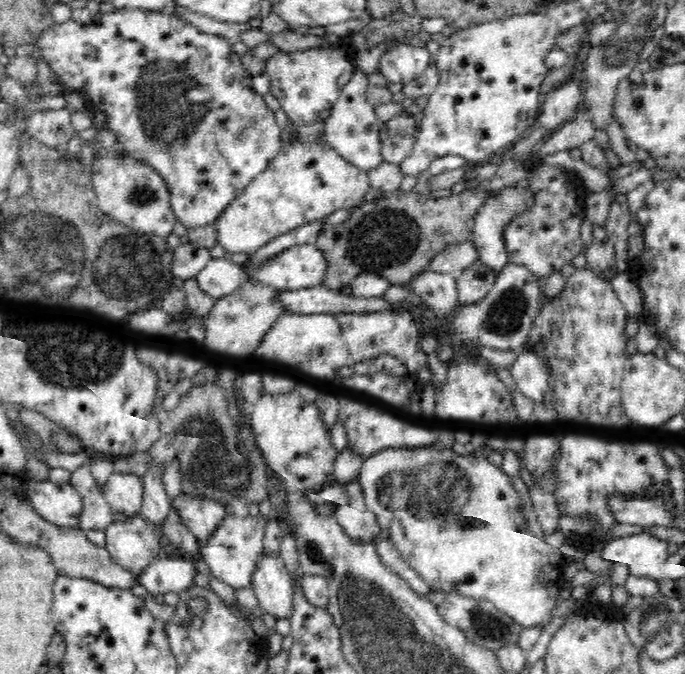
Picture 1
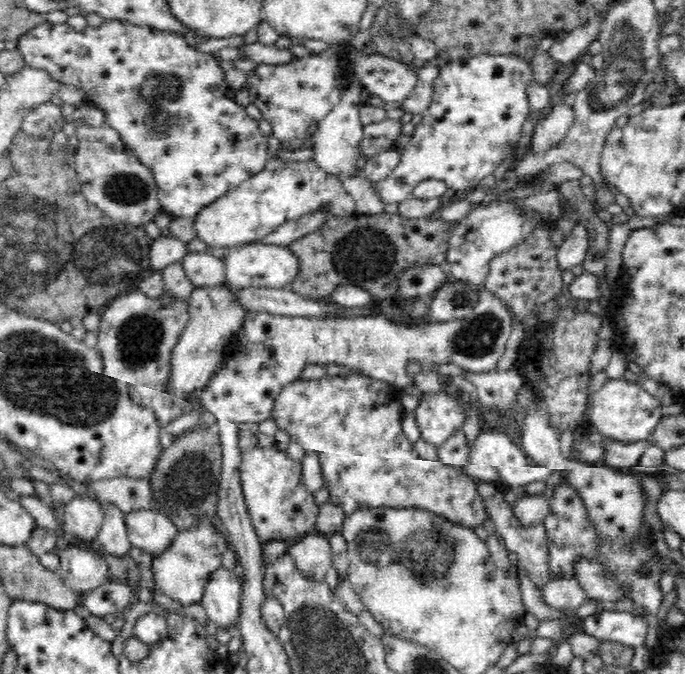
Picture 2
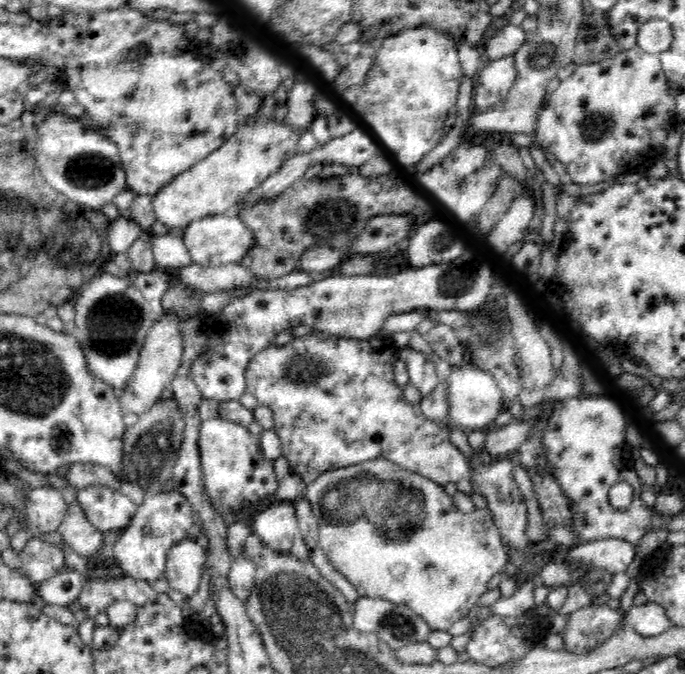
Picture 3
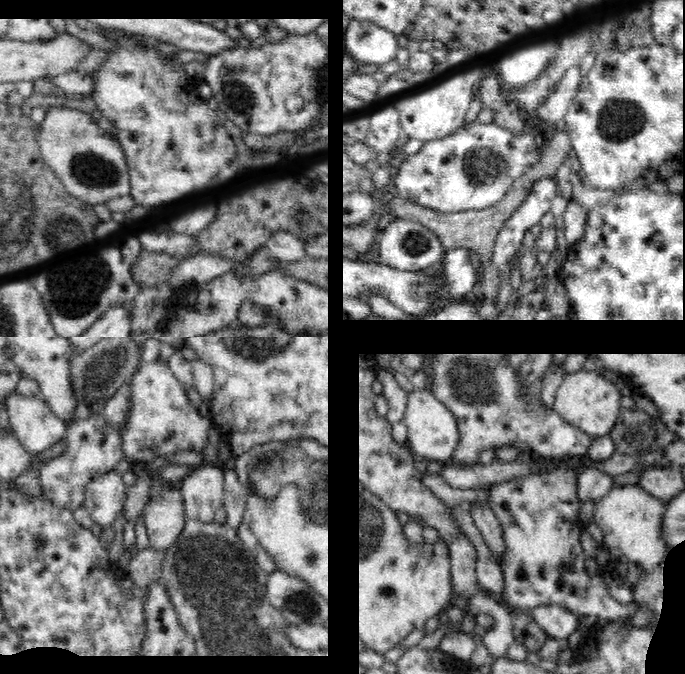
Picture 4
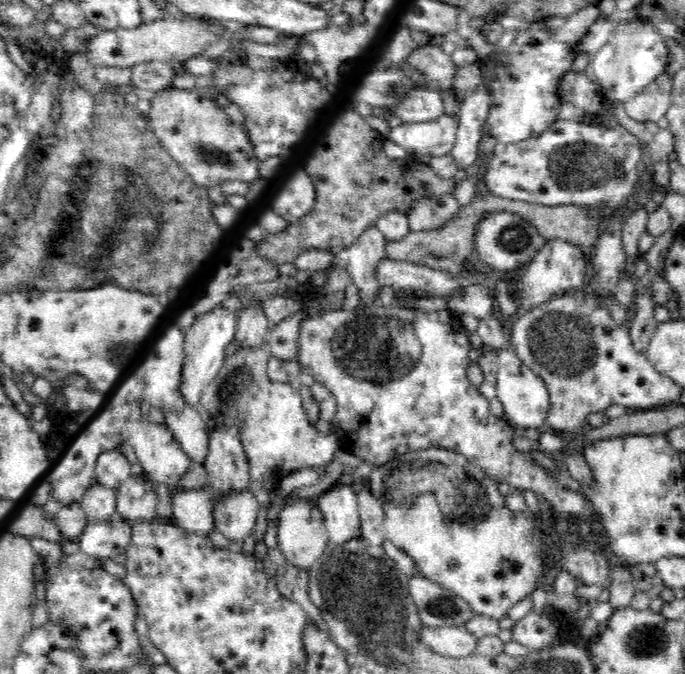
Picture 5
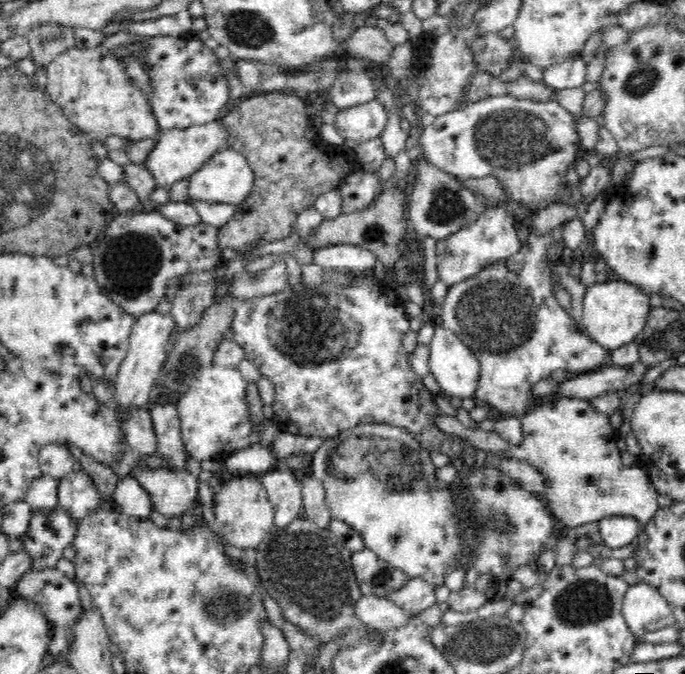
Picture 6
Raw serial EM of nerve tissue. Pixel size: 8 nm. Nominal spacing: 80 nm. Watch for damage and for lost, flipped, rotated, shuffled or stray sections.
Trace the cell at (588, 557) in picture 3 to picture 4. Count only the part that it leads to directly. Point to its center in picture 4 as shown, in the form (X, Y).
(556, 622)

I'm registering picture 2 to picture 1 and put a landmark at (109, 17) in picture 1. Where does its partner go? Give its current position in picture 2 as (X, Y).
(103, 26)

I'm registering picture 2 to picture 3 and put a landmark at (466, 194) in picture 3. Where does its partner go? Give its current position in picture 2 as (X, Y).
(528, 215)

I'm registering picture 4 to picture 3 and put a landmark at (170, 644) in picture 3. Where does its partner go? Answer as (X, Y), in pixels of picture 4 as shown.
(83, 588)

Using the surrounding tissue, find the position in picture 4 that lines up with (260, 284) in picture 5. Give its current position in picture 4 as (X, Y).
(149, 289)

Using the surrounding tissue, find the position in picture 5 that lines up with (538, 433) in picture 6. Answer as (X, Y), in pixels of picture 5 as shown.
(600, 461)

